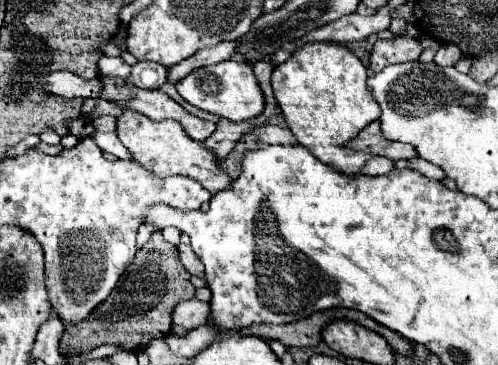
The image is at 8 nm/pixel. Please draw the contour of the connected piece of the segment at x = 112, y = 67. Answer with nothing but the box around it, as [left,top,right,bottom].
[97,57,131,79]

